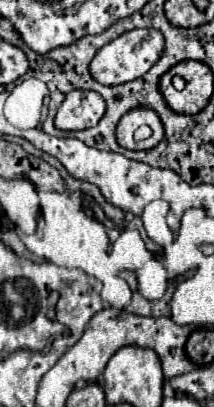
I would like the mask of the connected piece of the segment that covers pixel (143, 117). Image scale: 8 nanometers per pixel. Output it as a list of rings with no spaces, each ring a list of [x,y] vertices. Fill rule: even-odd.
[[[134,108],[122,116],[116,136],[118,136],[118,144],[128,150],[148,150],[148,148],[154,148],[164,138],[164,126],[162,126],[160,116],[152,108]],[[142,124],[152,128],[152,136],[148,140],[134,142],[132,134]]]

